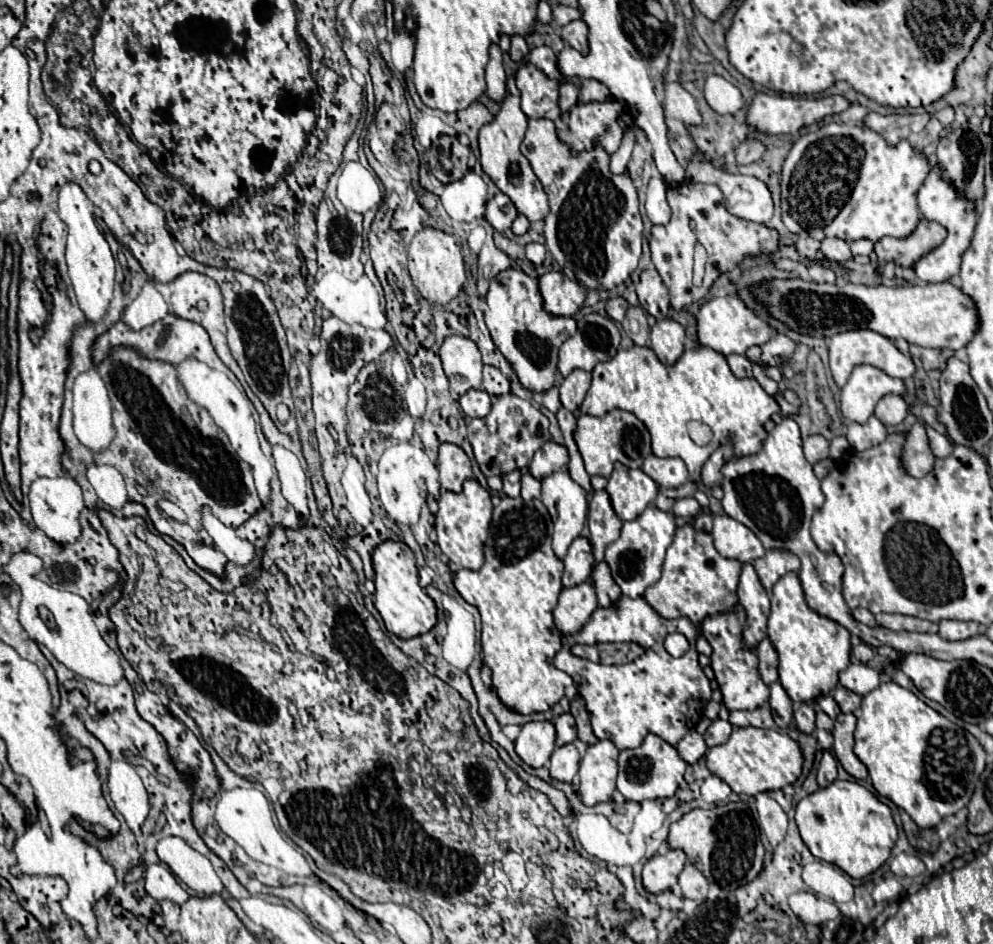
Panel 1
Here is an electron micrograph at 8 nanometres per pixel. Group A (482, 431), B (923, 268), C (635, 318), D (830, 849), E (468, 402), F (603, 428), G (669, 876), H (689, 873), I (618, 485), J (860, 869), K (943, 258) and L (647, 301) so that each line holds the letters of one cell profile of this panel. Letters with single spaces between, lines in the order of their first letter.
A
B K
C
D J
E
F
G
H
I
L

